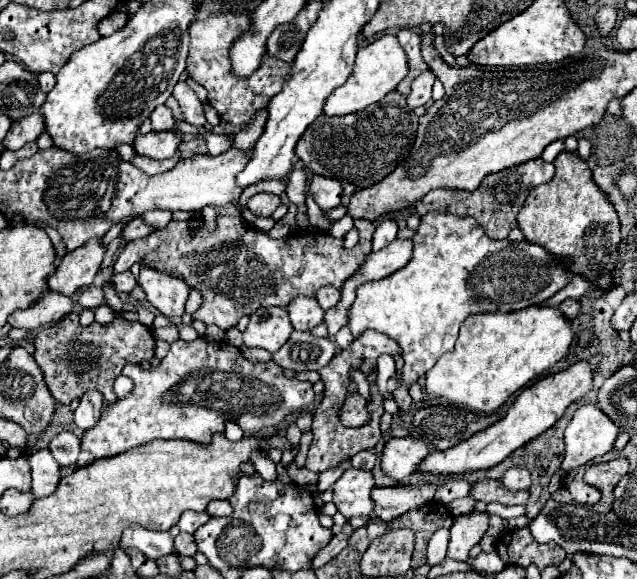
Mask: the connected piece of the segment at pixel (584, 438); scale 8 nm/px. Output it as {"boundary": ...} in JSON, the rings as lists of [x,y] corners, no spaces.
{"boundary":[[[594,404],[580,406],[564,430],[566,456],[562,470],[570,472],[612,450],[620,428]]]}

